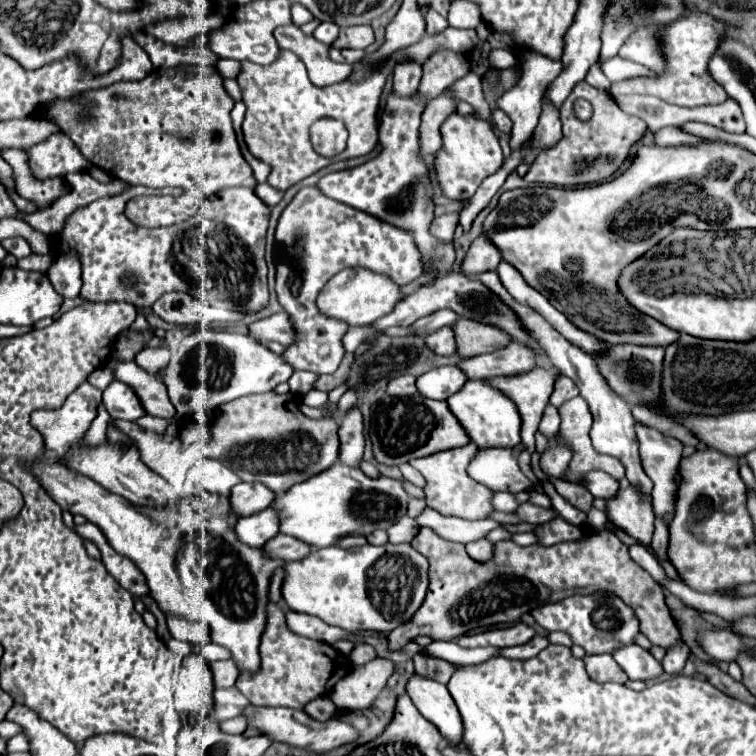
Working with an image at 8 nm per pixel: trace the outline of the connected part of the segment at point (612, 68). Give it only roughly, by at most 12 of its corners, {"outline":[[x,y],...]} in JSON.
{"outline":[[615,56],[601,64],[611,82],[649,74],[645,66]]}

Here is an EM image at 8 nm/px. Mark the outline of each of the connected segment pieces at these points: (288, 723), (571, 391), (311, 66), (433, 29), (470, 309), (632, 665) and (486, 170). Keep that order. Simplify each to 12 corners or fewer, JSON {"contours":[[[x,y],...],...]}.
{"contours":[[[249,706],[243,716],[277,742],[329,752],[357,738],[339,720]],[[571,378],[557,380],[551,404],[559,408],[563,402],[579,396]],[[295,24],[277,26],[279,48],[297,54],[315,86],[351,74],[329,58],[329,46]],[[429,8],[425,22],[427,34],[443,32],[449,26],[447,18]],[[451,272],[433,288],[415,290],[391,314],[371,322],[377,332],[411,326],[439,308],[509,332],[537,352],[517,316],[479,280]],[[637,644],[615,648],[613,658],[629,680],[663,674],[649,650]],[[449,116],[435,160],[445,196],[467,200],[501,168],[489,122]]]}

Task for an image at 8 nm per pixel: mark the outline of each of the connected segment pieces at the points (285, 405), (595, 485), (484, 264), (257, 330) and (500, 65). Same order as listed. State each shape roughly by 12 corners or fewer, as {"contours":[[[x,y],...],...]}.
{"contours":[[[291,392],[221,408],[207,458],[277,496],[339,458]],[[589,472],[583,482],[595,498],[609,500],[619,490],[613,476]],[[489,238],[473,240],[461,268],[465,274],[495,270],[501,254]],[[277,312],[249,326],[259,342],[295,342],[287,312]],[[493,50],[489,62],[497,70],[517,66],[509,50]]]}

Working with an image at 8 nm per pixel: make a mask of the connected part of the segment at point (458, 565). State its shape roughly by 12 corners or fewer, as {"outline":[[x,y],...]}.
{"outline":[[421,528],[429,596],[389,650],[515,624],[607,592],[651,644],[677,642],[665,594],[609,530],[497,542],[479,564]]}

